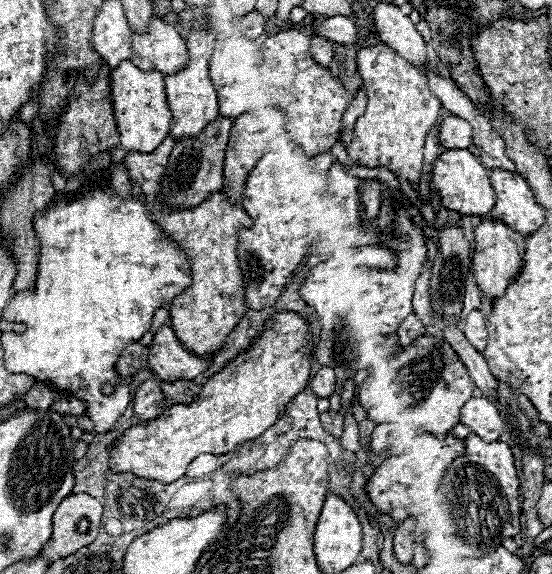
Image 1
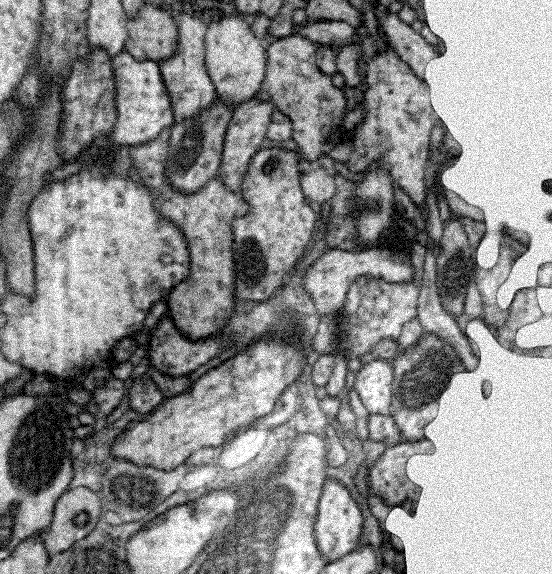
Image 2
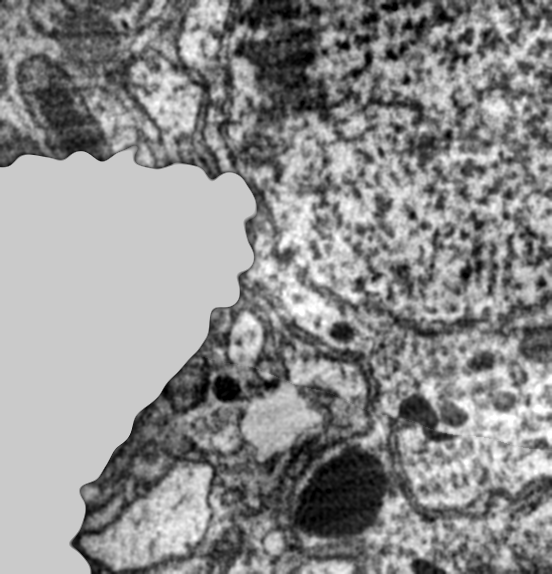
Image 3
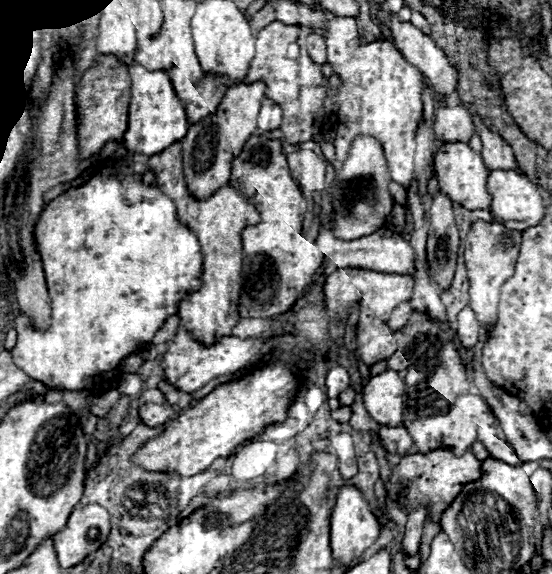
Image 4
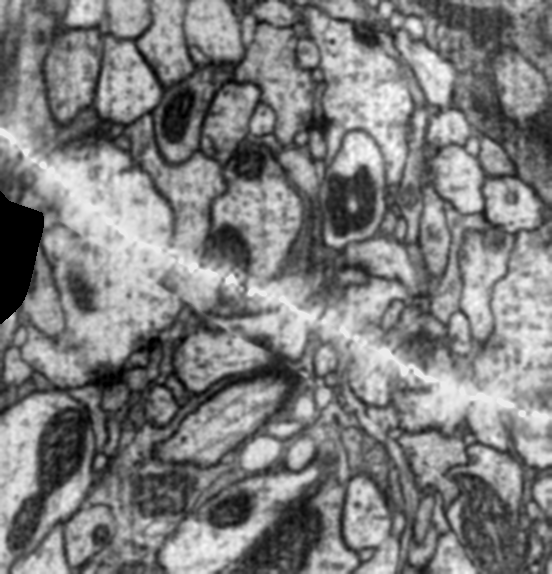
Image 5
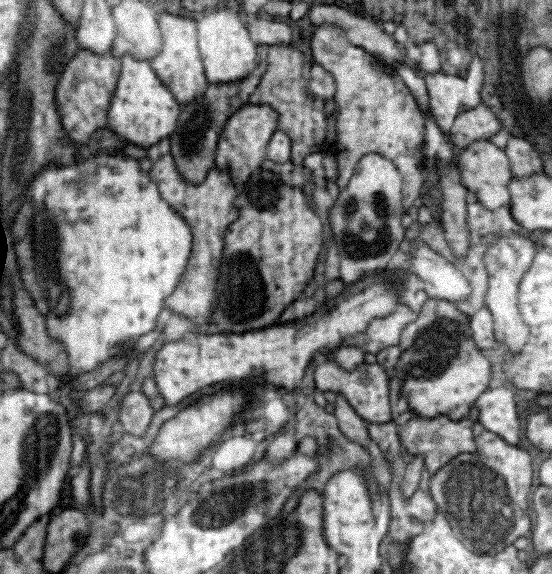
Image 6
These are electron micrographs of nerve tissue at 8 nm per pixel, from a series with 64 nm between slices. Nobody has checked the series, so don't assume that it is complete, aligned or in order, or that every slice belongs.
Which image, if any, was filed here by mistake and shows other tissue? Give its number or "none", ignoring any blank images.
3

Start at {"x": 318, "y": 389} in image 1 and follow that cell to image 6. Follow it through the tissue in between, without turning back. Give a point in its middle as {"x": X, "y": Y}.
{"x": 368, "y": 389}

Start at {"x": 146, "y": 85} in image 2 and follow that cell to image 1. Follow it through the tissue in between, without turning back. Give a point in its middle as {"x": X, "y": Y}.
{"x": 144, "y": 115}

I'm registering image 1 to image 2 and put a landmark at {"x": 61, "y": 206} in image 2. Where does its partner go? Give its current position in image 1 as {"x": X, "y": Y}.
{"x": 64, "y": 213}

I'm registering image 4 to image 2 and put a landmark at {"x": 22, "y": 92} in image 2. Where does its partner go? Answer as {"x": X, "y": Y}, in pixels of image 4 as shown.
{"x": 33, "y": 106}

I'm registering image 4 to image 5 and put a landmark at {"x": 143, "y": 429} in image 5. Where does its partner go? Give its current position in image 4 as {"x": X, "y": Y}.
{"x": 135, "y": 432}

